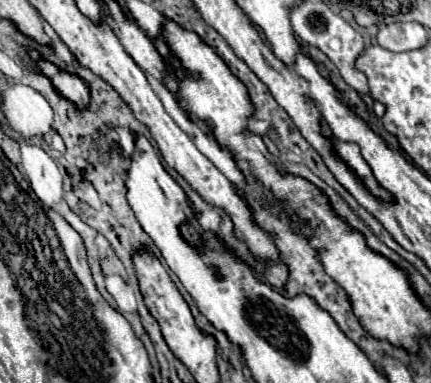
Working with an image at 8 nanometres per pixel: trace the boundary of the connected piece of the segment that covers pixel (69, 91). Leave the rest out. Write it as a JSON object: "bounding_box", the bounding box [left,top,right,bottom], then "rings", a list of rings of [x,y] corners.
{"bounding_box":[38,61,90,107],"rings":[[[40,61],[38,69],[52,79],[56,91],[60,95],[64,95],[66,99],[70,99],[72,103],[76,103],[78,107],[88,107],[88,99],[90,99],[90,89],[86,85],[86,81],[82,81],[78,75],[72,73],[64,73],[60,71],[56,65],[52,65],[50,61]]]}

